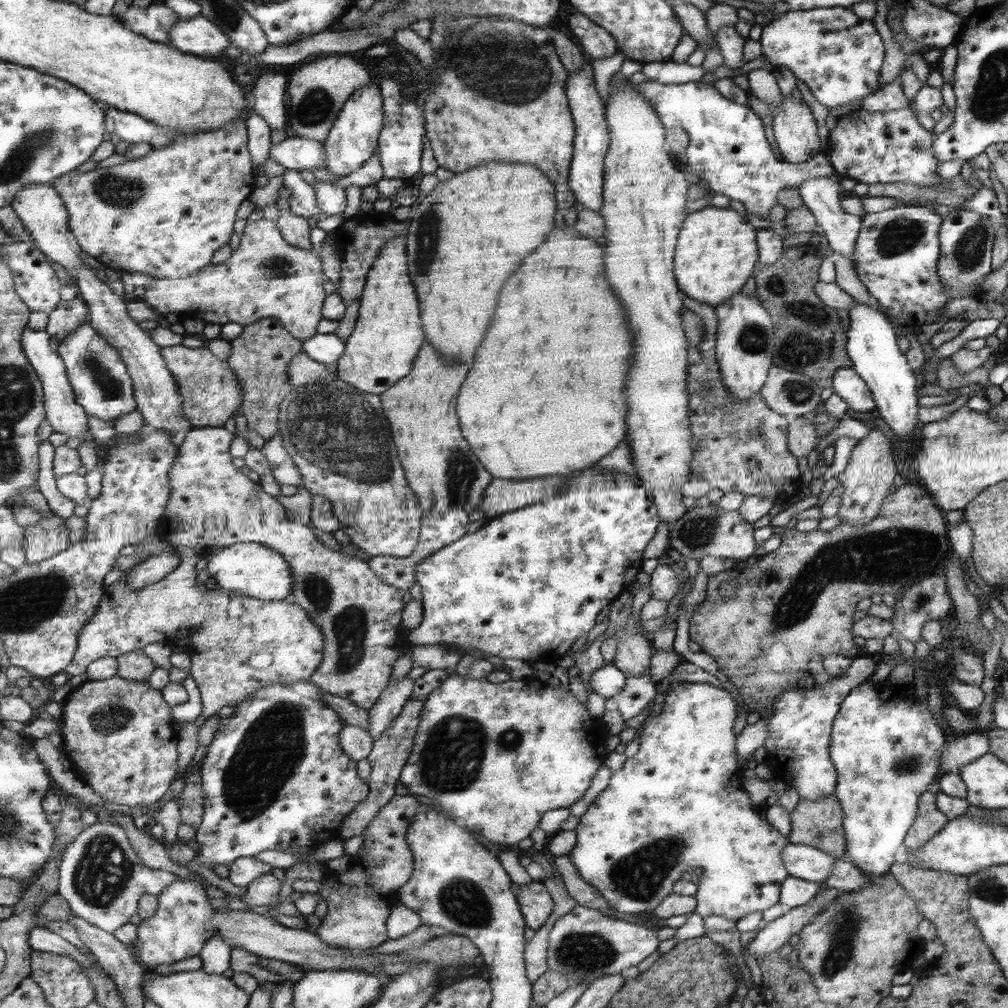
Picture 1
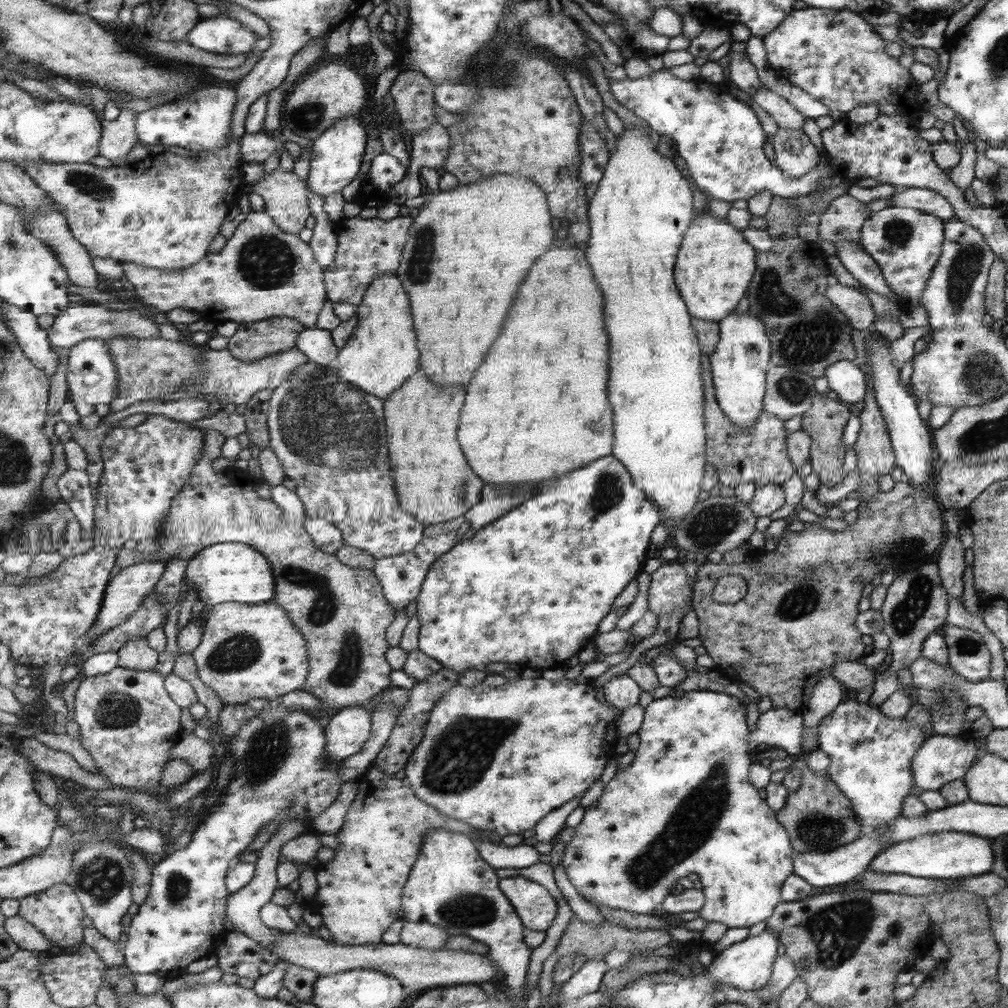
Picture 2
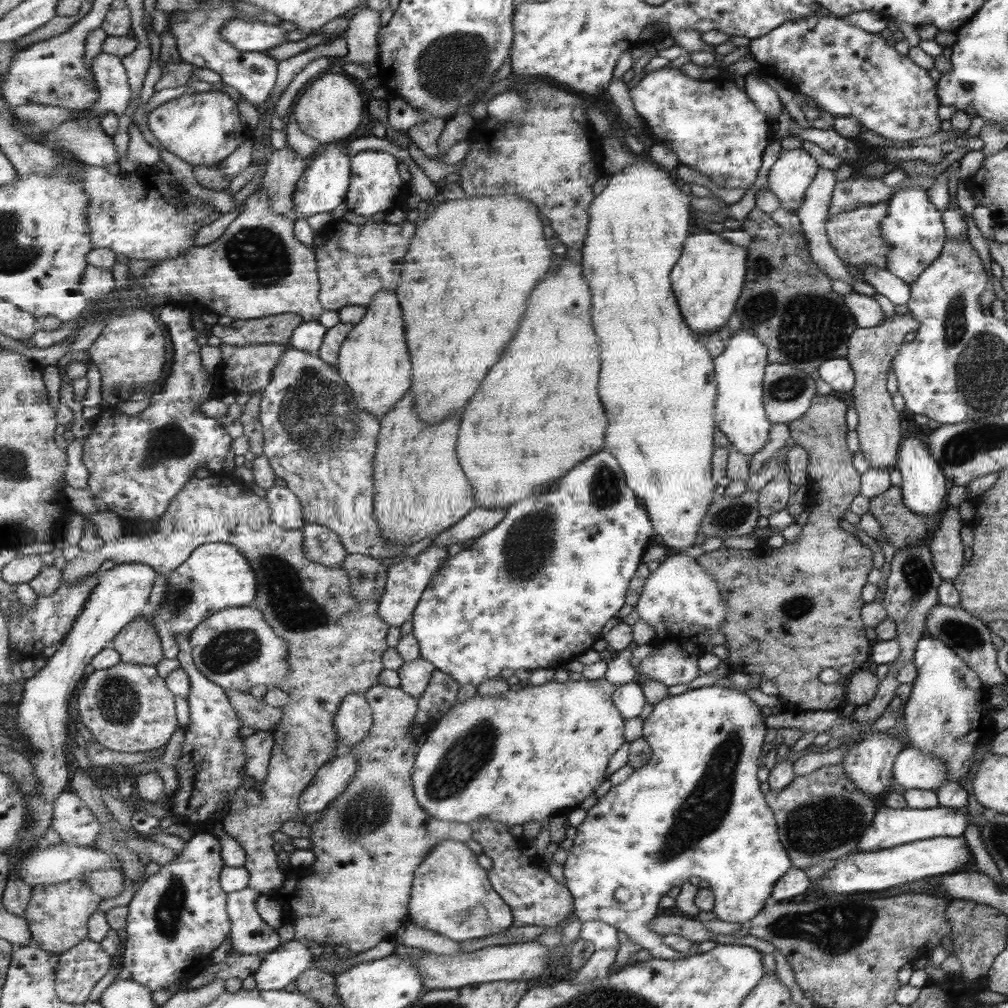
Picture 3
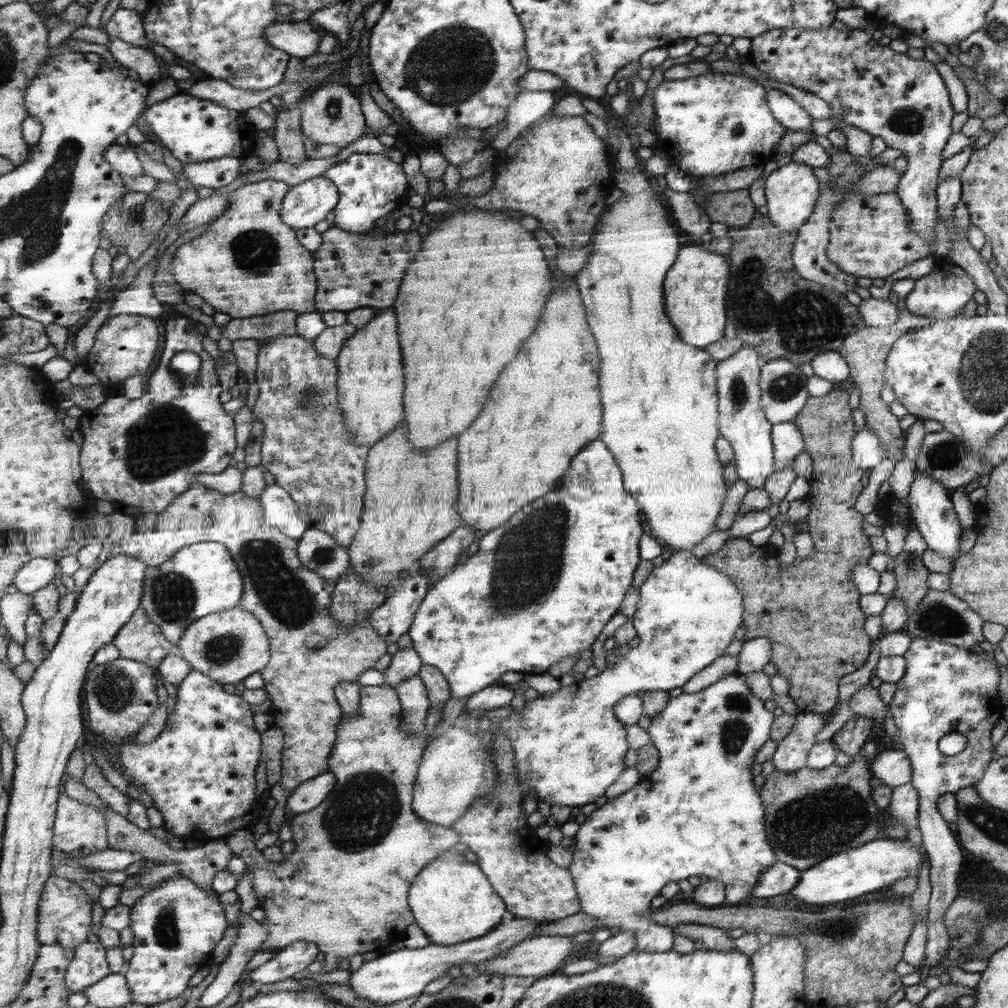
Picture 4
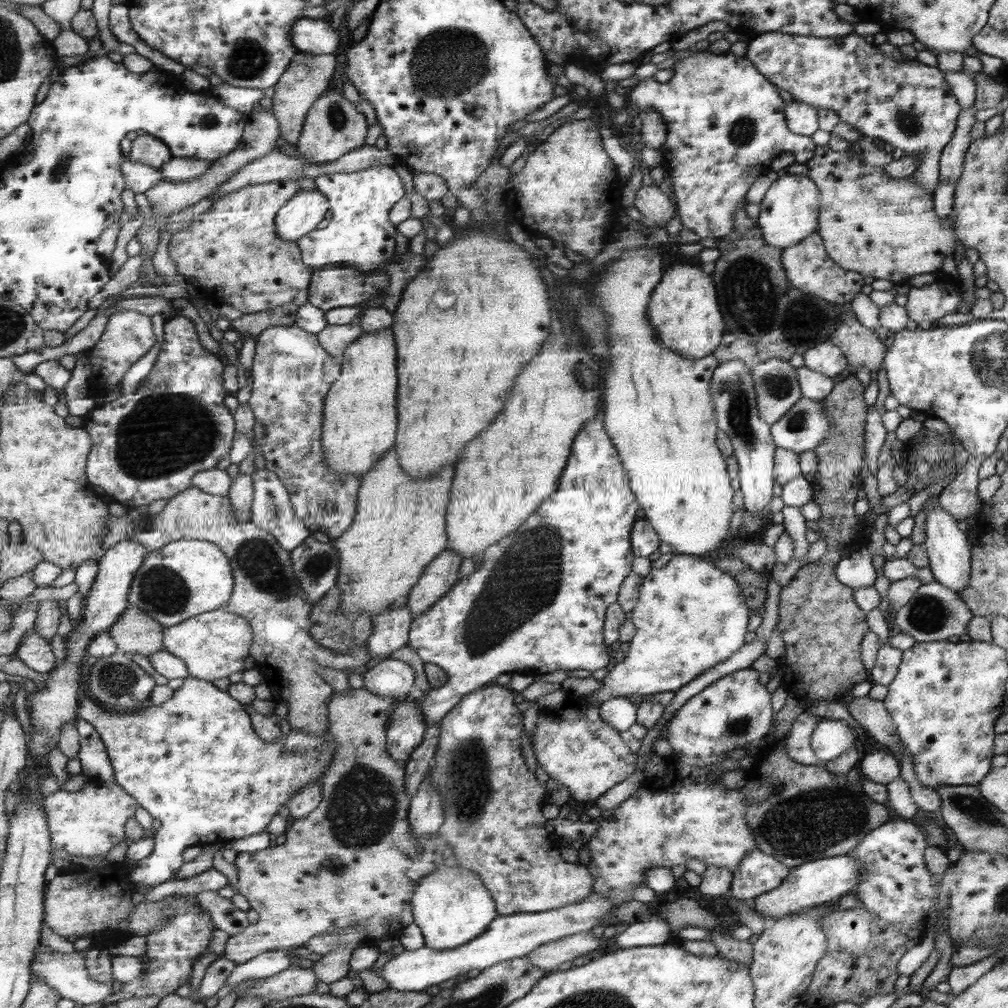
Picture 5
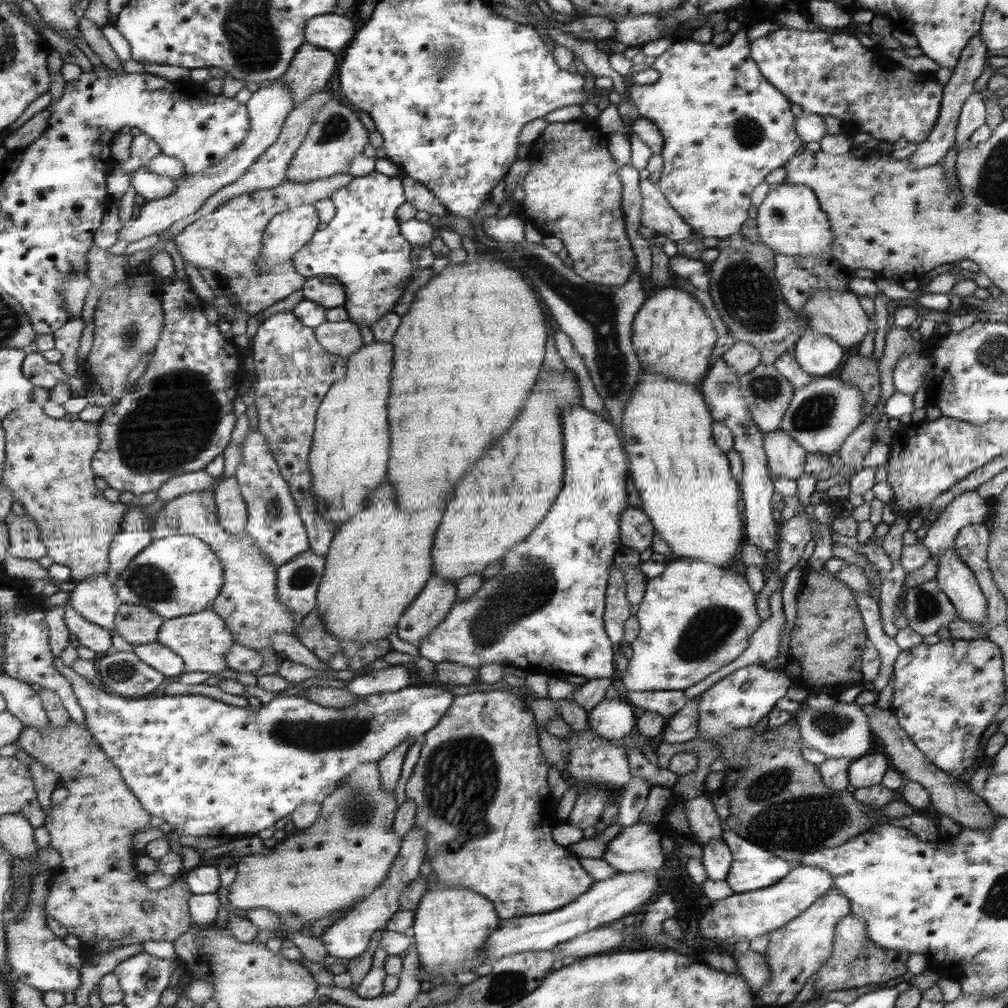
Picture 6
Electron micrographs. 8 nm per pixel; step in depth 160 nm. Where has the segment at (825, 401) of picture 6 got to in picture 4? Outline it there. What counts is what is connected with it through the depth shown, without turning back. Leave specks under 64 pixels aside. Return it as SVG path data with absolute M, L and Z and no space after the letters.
M791 421L771 428L771 440L774 443L774 470L791 467L796 456L804 451L804 438Z

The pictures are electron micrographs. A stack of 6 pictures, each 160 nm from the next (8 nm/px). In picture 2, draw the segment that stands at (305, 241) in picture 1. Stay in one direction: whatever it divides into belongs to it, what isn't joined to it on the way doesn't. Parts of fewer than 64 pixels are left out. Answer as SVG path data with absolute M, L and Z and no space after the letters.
M278 166L268 175L265 175L257 183L251 186L243 186L243 192L255 192L264 199L265 210L270 213L274 221L285 231L299 234L307 218L312 215L314 209L311 206L310 190L306 180L303 180L295 171L290 171Z

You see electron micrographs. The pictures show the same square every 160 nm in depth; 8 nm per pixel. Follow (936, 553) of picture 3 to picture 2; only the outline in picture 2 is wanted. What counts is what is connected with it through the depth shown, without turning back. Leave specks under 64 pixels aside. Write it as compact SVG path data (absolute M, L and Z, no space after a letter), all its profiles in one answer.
M948 532L938 552L939 560L935 562L942 587L949 597L956 599L960 599L963 590L961 577L966 567L963 552L958 536Z

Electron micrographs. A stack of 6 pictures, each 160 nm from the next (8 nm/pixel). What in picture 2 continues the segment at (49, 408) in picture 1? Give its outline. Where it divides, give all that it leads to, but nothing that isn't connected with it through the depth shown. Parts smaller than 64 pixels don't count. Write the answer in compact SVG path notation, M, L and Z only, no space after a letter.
M7 304L3 308L3 317L9 331L17 337L26 356L51 378L56 373L61 356L60 352L56 350L53 352L54 348L49 343L48 331L39 325L38 317L13 304Z

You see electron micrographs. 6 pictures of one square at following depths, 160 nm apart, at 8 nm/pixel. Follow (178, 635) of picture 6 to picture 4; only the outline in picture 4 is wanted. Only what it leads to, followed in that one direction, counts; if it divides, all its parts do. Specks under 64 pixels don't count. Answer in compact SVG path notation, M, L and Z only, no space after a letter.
M240 606L199 618L186 628L180 641L174 646L175 652L185 658L193 669L210 676L222 685L234 685L255 672L261 673L271 658L266 628L258 617Z

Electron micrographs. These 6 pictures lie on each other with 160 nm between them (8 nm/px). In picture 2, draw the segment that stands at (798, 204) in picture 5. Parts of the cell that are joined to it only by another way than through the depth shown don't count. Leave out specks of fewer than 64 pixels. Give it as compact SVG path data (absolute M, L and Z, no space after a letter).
M778 128L771 144L775 154L775 166L789 178L799 178L818 165L820 154L799 130Z

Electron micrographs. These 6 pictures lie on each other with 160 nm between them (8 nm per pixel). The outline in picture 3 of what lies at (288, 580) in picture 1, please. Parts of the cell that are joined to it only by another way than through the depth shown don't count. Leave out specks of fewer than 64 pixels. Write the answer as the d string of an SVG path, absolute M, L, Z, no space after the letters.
M207 543L194 550L190 559L168 574L168 585L162 605L153 616L154 626L162 638L166 658L180 653L179 634L191 634L203 620L231 607L254 606L258 580L247 557L233 544Z

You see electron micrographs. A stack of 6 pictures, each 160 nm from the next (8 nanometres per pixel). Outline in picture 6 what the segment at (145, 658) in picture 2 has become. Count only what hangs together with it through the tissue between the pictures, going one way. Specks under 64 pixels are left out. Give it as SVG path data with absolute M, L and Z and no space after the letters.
M122 603L117 613L117 630L127 642L146 645L157 642L166 618L152 608Z

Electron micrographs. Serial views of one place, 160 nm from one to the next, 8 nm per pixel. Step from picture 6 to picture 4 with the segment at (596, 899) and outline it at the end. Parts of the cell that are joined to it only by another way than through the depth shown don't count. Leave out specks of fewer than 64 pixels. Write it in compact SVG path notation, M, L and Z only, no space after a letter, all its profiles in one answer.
M513 917L507 922L500 922L493 931L487 932L486 935L480 936L478 939L468 940L465 943L449 946L429 943L423 948L403 947L395 951L379 952L377 957L367 961L367 964L363 963L359 969L352 972L349 984L357 994L367 998L369 1002L377 1004L391 1004L398 1000L419 996L431 980L446 974L451 966L459 966L463 962L475 965L496 958L500 952L505 952L522 940L533 937L534 930L542 923L547 922Z

